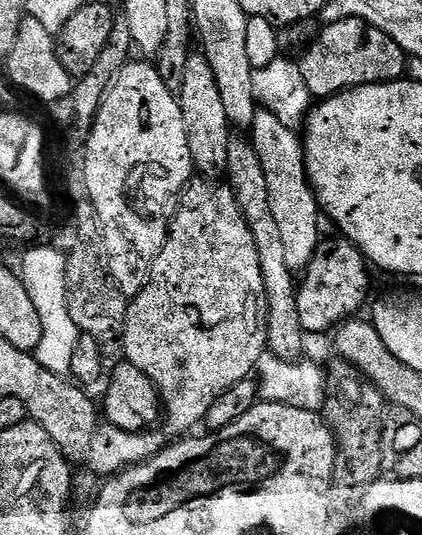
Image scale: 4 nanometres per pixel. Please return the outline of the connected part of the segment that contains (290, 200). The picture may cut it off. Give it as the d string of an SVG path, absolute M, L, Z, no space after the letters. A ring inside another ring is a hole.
M258 109L251 128L251 138L255 154L263 165L271 213L279 225L284 246L283 258L294 273L304 272L317 252L317 244L322 242L323 234L321 235L322 216L319 214L317 194L309 183L302 136L287 129L287 125L280 123L275 113Z

